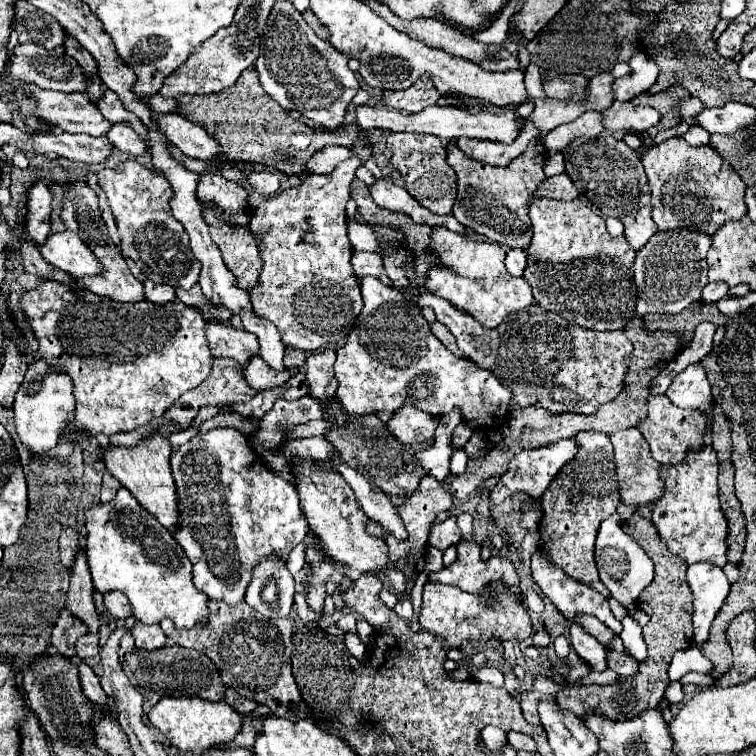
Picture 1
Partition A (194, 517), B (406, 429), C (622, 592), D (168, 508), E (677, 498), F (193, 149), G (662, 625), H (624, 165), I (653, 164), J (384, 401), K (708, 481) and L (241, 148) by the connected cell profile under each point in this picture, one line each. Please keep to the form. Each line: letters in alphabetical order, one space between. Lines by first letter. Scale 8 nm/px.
A
B
C
D
E K
F
G
H
I
J
L

